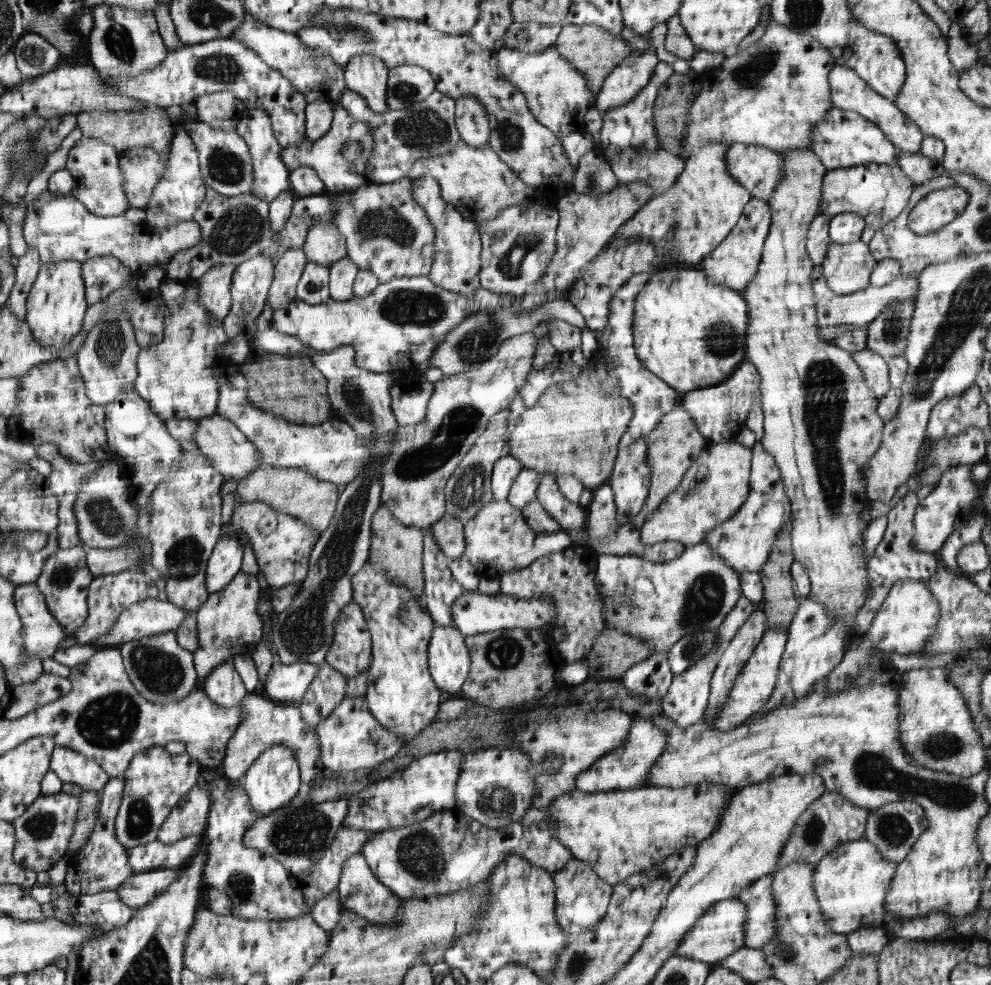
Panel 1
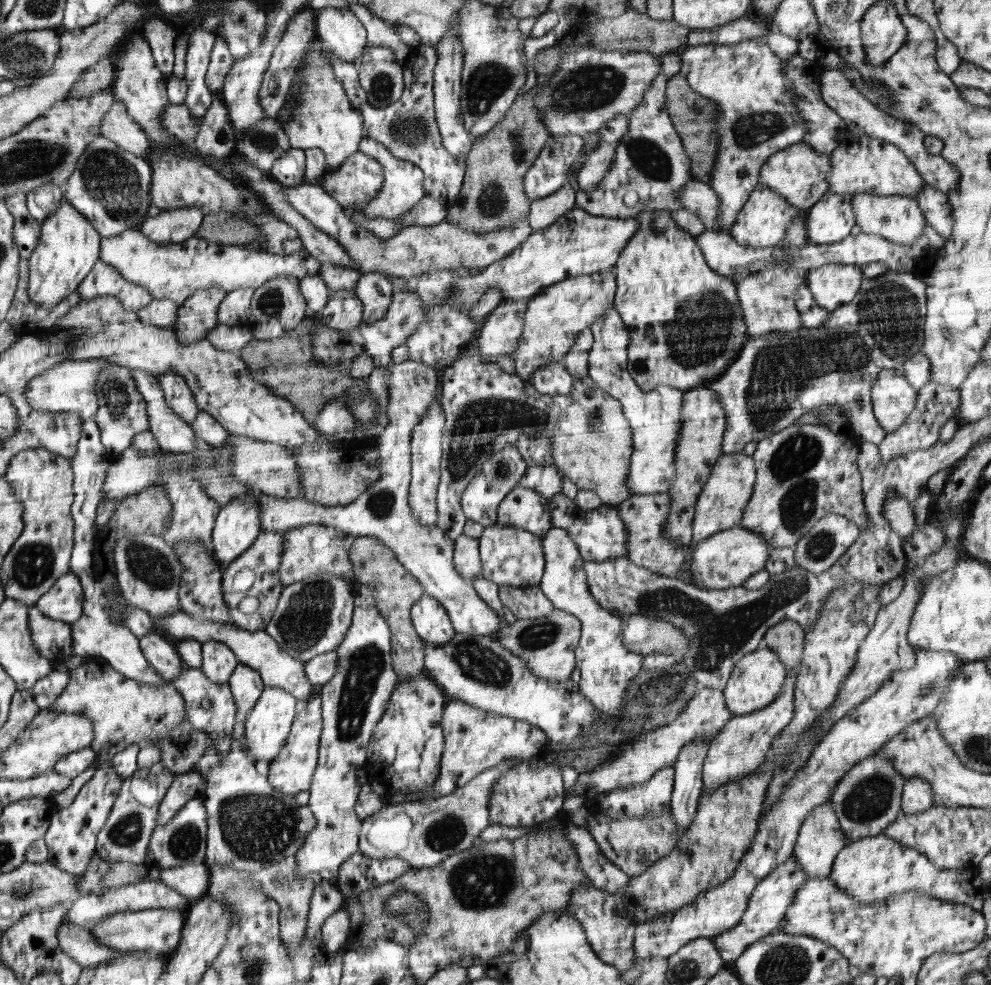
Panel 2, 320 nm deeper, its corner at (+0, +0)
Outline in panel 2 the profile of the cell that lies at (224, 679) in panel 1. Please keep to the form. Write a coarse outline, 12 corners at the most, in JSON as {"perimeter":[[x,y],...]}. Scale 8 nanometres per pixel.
{"perimeter":[[223,642],[202,644],[205,675],[228,683],[239,659]]}

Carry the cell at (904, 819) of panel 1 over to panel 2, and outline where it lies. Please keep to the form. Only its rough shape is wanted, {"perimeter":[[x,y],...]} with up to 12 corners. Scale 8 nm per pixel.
{"perimeter":[[926,779],[906,781],[902,814],[917,815],[934,804]]}

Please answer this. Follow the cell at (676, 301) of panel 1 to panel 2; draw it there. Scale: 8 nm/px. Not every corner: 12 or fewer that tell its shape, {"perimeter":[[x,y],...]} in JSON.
{"perimeter":[[641,213],[613,306],[644,392],[691,391],[748,339],[736,283]]}

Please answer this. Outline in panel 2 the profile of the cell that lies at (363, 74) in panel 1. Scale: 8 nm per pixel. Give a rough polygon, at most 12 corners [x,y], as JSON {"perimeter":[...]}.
{"perimeter":[[324,8],[315,32],[328,50],[358,64],[369,42],[346,8]]}

